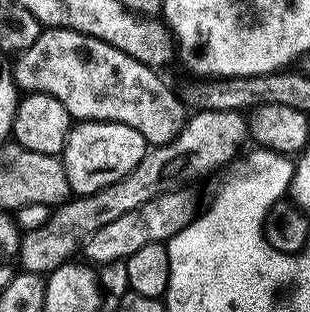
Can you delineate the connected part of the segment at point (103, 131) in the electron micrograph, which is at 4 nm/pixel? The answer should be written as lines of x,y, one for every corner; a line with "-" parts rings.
104,120
79,122
67,134
67,144
63,147
61,159
63,169
72,193
84,196
93,194
129,174
137,162
146,154
149,145
147,139
133,126
114,124

